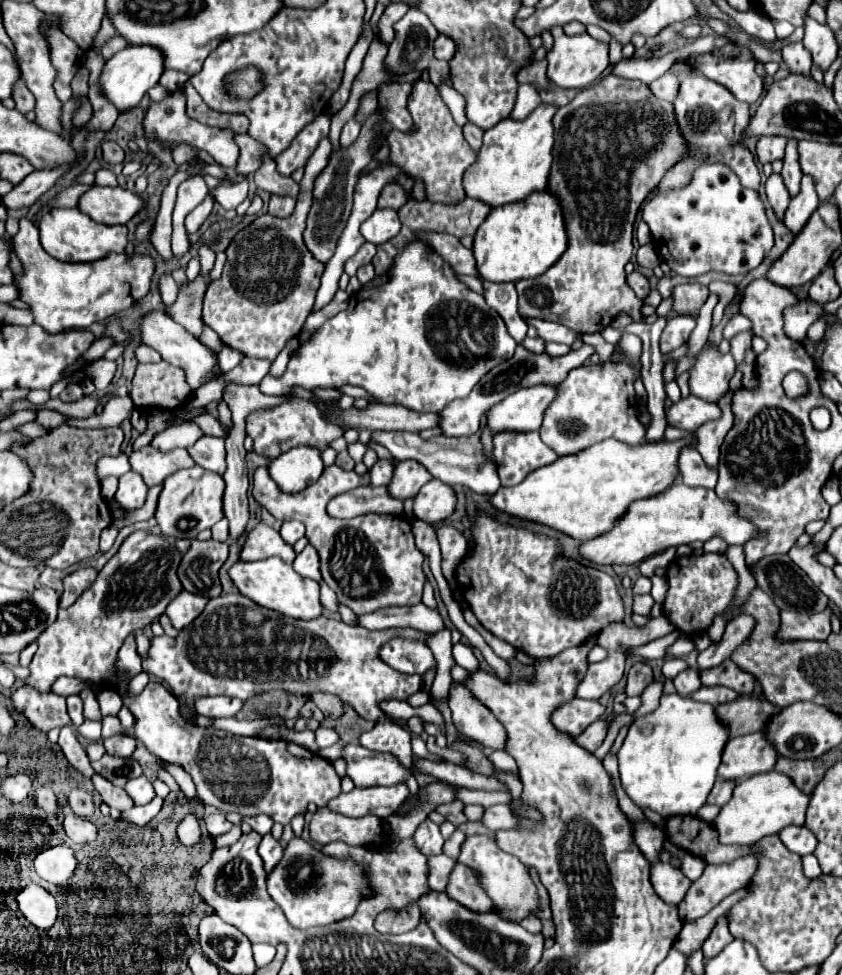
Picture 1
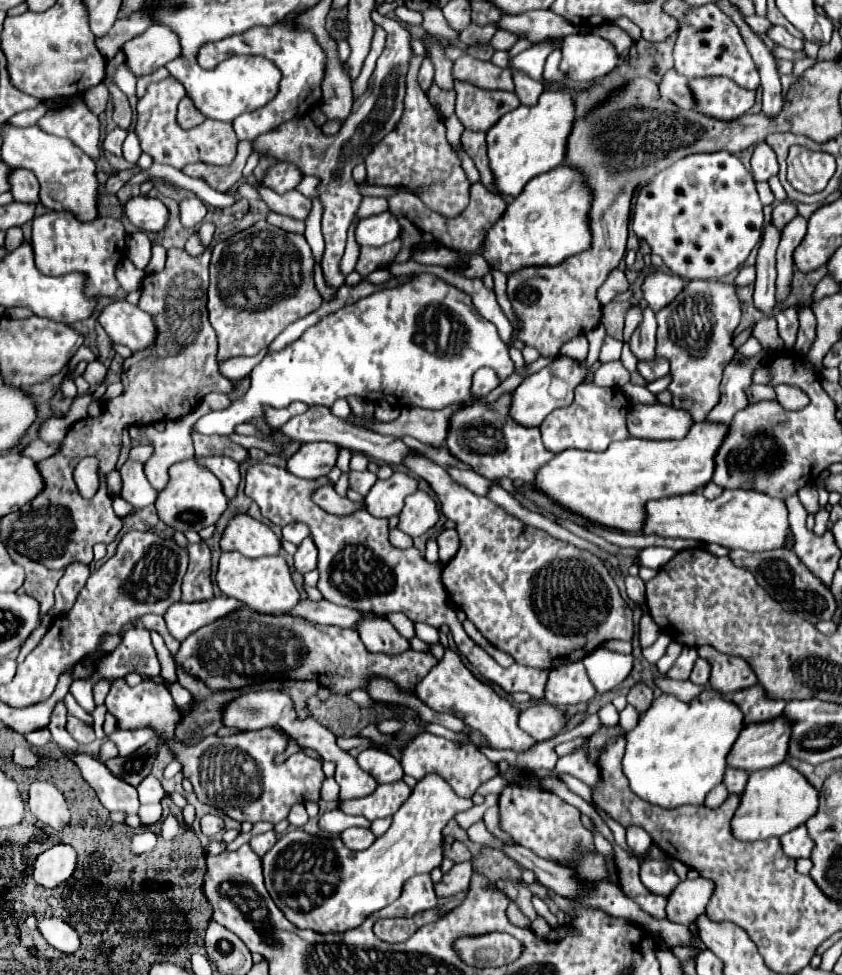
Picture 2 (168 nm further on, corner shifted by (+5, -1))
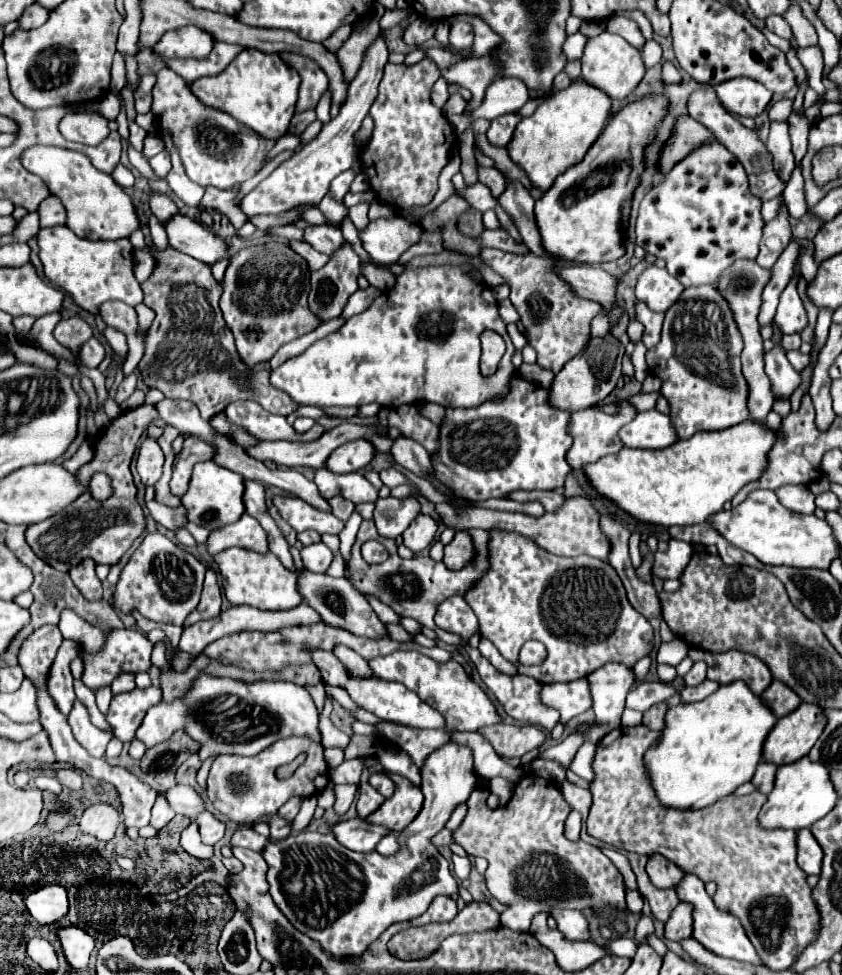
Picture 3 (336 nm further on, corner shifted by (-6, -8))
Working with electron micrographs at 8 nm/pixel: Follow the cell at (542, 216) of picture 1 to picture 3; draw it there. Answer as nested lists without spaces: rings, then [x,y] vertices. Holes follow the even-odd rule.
[[[647,93],[643,99],[625,105],[609,119],[583,163],[559,175],[555,185],[535,203],[543,247],[555,259],[565,263],[603,263],[625,255],[621,209],[639,187],[641,173],[645,171],[645,149],[655,141],[667,113],[669,101],[663,93]]]

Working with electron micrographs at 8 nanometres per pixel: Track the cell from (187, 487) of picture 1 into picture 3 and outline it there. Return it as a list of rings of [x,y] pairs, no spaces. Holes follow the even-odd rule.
[[[203,461],[193,467],[189,491],[185,493],[181,501],[187,507],[189,521],[213,531],[213,529],[221,529],[223,525],[237,521],[245,513],[243,491],[245,491],[245,479],[239,477],[239,473],[223,469],[215,461]]]

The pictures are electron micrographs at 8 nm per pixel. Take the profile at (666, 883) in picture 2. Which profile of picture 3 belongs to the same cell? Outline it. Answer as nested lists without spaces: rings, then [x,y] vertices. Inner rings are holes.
[[[659,853],[649,855],[647,875],[649,875],[651,883],[661,887],[661,889],[673,889],[681,881],[681,877],[683,877],[679,867],[675,867],[673,861],[669,861],[667,857],[663,857]]]

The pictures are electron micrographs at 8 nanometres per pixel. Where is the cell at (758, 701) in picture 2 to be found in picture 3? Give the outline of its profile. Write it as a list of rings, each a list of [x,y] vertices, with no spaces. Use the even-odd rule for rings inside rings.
[[[773,679],[773,683],[763,691],[761,699],[771,707],[771,711],[777,715],[777,717],[785,717],[789,715],[793,709],[799,707],[801,703],[801,697],[787,685],[783,685],[781,681]]]

